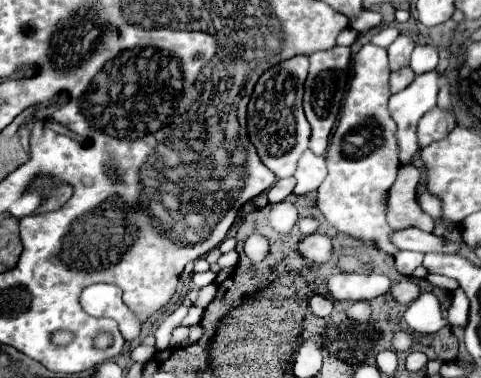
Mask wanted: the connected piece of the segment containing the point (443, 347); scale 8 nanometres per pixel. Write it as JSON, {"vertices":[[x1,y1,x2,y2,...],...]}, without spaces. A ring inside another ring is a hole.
{"vertices":[[438,333,434,335,434,343,432,343,432,359,440,359,440,361,456,361,458,355,458,339,454,337,454,333]]}

